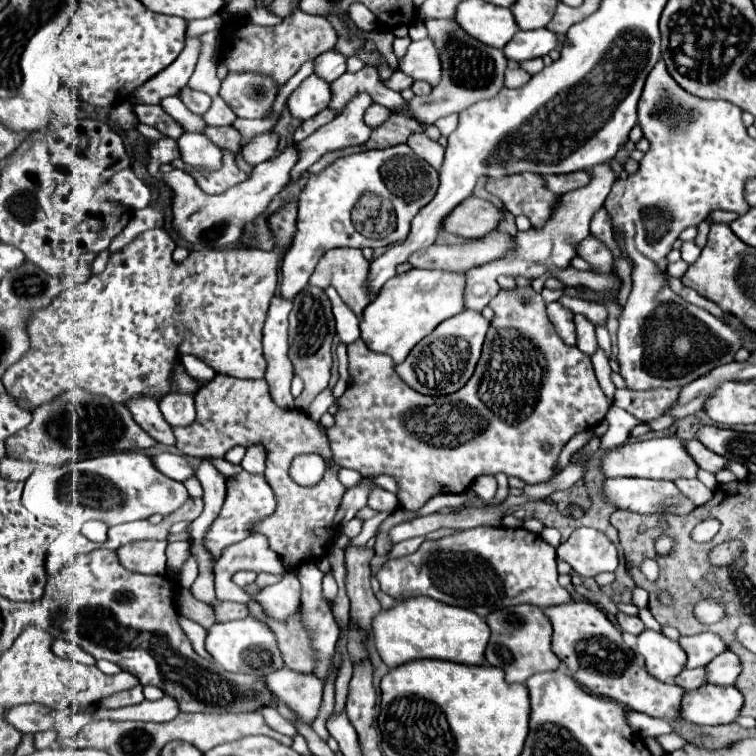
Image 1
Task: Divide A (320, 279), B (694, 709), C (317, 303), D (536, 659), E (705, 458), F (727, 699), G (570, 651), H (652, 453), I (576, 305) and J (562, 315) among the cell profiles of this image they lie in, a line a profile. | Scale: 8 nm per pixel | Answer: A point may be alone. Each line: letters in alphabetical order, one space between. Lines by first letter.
A
B F
C
D
E
G
H
I
J

